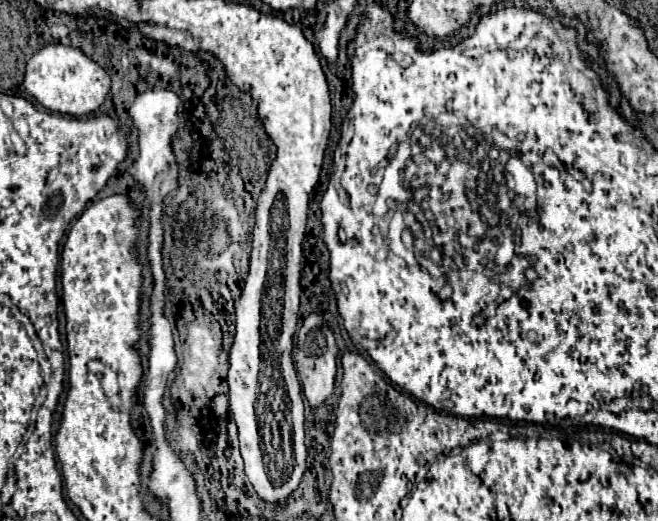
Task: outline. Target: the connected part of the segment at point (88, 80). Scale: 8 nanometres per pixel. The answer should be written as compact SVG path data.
M50 43L34 53L26 63L24 87L46 109L62 115L80 117L96 111L104 103L104 97L110 91L110 75L80 47Z

